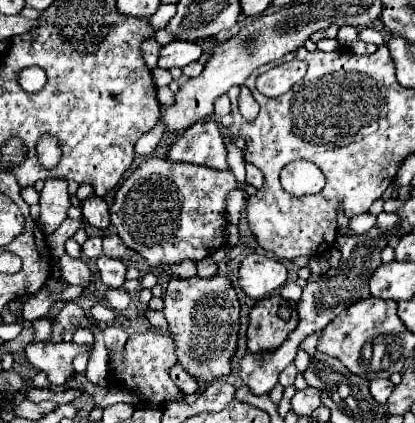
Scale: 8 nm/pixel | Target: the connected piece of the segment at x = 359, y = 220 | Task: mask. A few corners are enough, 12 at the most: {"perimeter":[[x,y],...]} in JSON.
{"perimeter":[[366,212],[350,219],[353,235],[366,233],[376,216]]}

